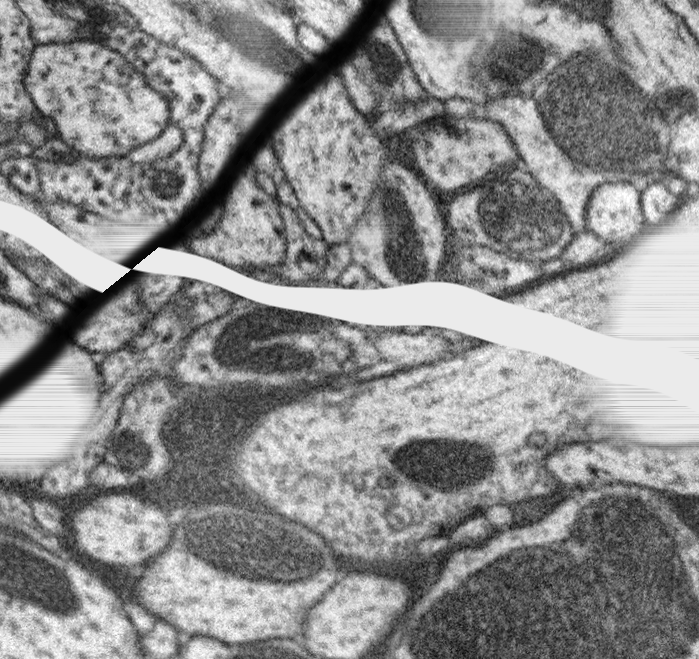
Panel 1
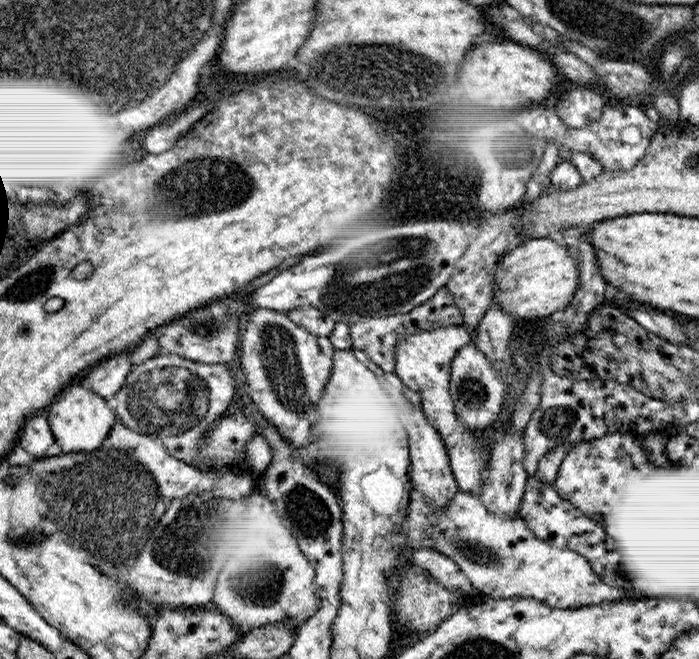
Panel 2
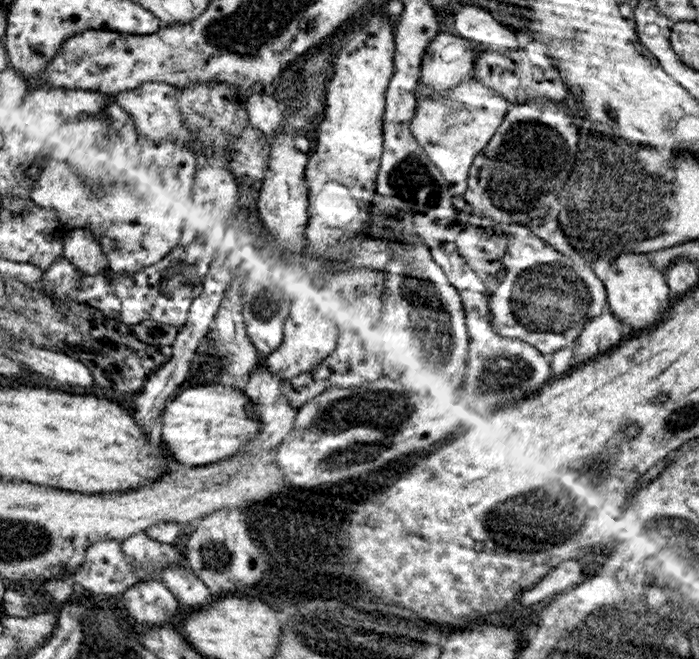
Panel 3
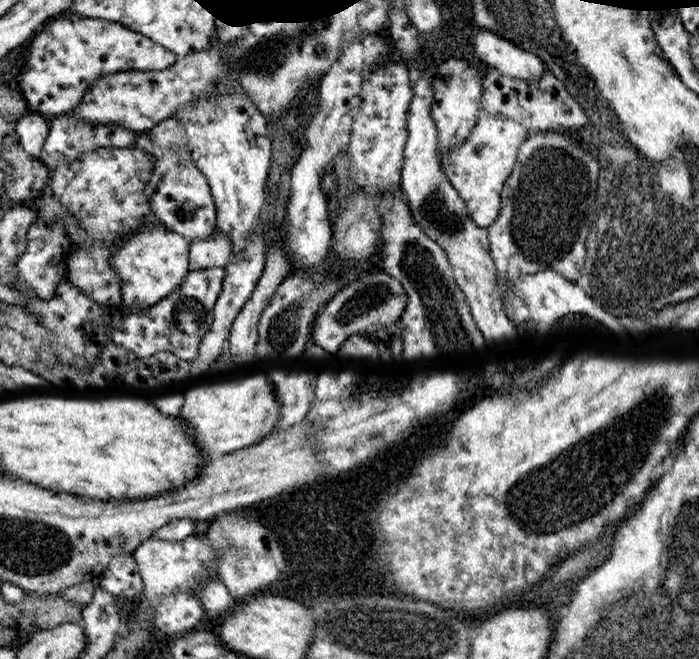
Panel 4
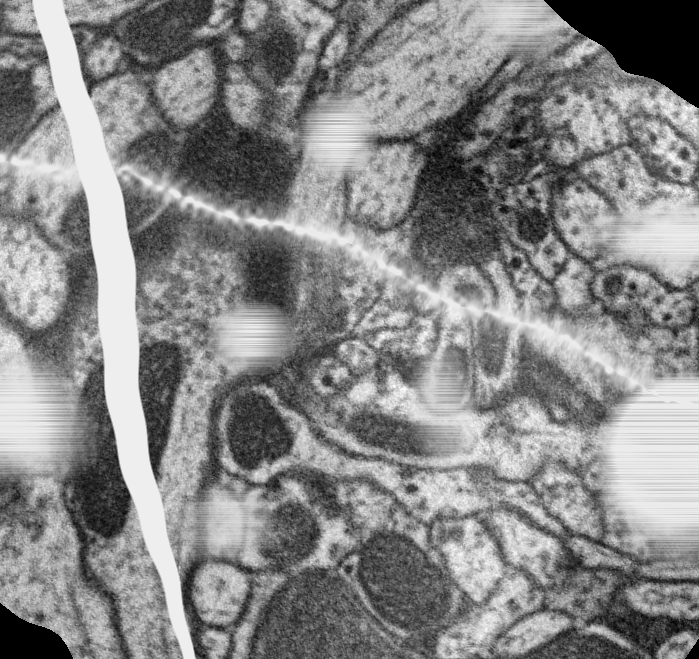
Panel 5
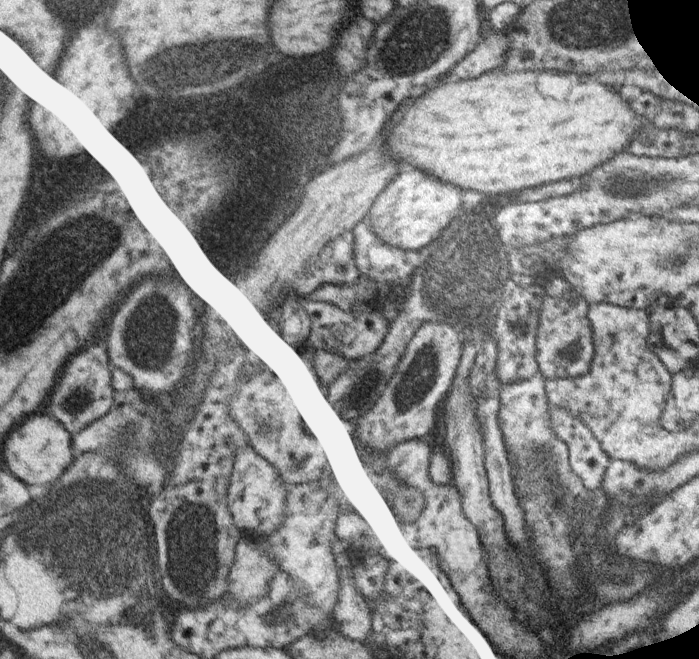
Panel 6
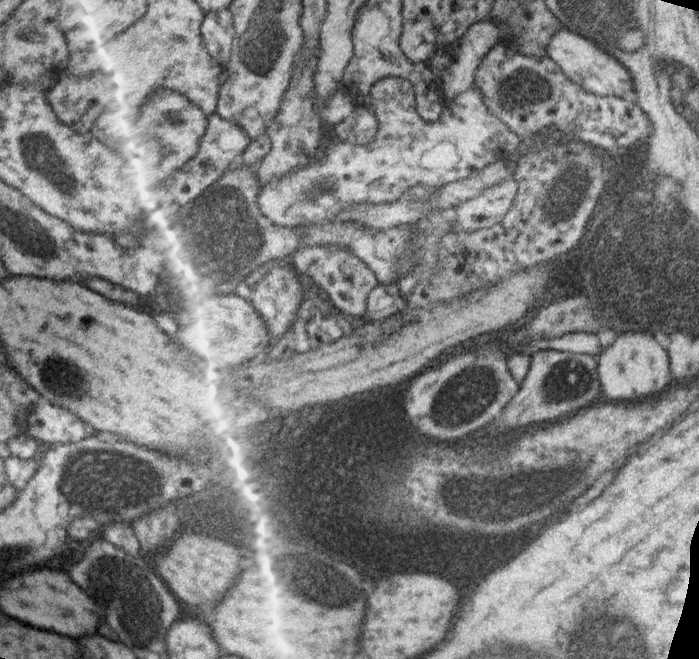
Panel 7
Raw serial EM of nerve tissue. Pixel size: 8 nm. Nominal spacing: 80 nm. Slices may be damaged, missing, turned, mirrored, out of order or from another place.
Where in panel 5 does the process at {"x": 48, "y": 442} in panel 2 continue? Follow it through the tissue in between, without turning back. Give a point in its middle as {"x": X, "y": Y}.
{"x": 214, "y": 644}

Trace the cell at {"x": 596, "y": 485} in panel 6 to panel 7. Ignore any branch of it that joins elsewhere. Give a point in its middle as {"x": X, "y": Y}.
{"x": 218, "y": 34}

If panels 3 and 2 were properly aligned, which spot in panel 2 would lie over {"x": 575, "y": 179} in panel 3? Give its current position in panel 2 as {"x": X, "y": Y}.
{"x": 146, "y": 521}

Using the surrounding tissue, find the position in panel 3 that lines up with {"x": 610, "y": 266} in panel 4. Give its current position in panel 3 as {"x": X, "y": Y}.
{"x": 580, "y": 222}

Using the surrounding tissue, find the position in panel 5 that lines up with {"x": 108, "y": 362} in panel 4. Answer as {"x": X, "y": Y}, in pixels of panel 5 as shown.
{"x": 540, "y": 133}

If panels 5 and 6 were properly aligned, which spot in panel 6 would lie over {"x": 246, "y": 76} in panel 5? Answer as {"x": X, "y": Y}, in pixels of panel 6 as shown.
{"x": 374, "y": 47}

